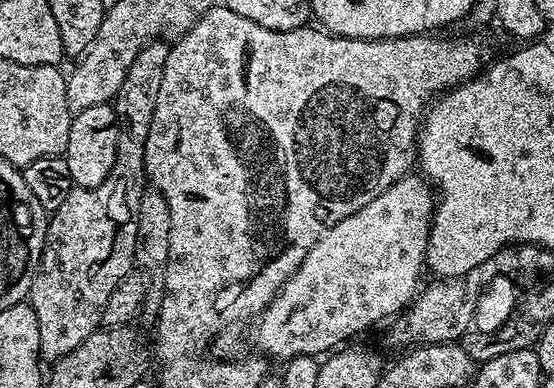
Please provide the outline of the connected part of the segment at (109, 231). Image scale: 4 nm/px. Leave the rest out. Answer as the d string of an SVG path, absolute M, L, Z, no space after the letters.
M165 40L149 42L139 52L131 64L131 68L123 76L123 84L115 99L117 124L121 127L115 164L103 180L95 188L88 190L76 187L59 208L52 211L45 228L45 243L41 253L41 263L31 280L29 297L35 316L39 320L39 348L41 357L52 364L67 356L87 336L91 336L102 325L107 300L111 300L111 292L128 279L135 270L135 244L141 226L141 197L147 188L145 173L144 145L147 144L148 132L153 126L155 104L159 100L159 88L163 84L163 68L167 64L170 43Z

